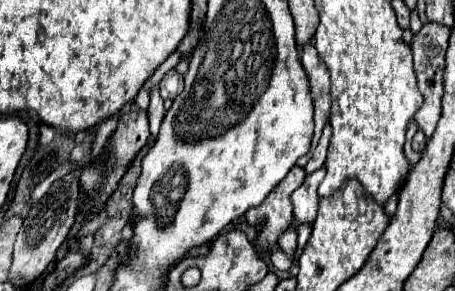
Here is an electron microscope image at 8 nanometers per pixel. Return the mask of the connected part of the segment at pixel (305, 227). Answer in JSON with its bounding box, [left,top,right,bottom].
[296,223,312,259]

